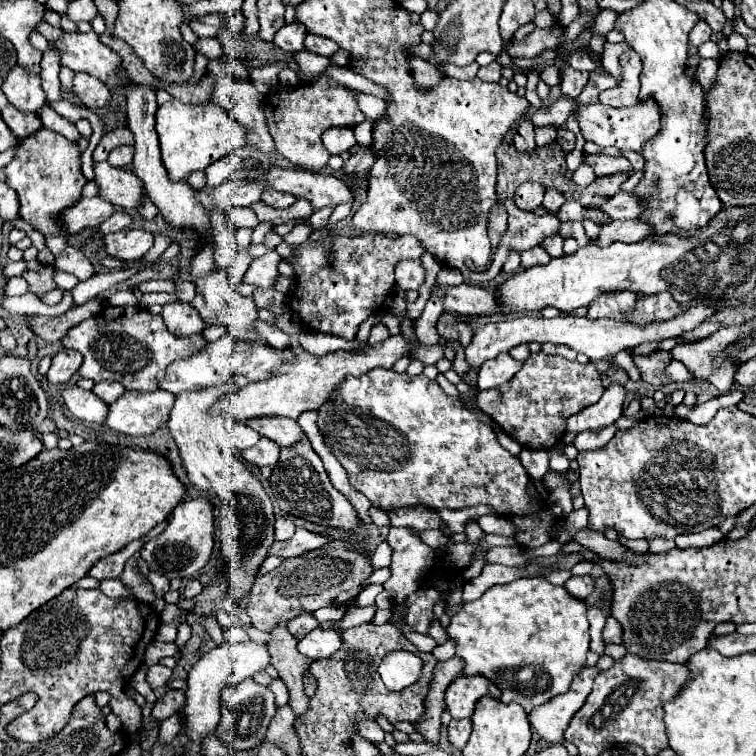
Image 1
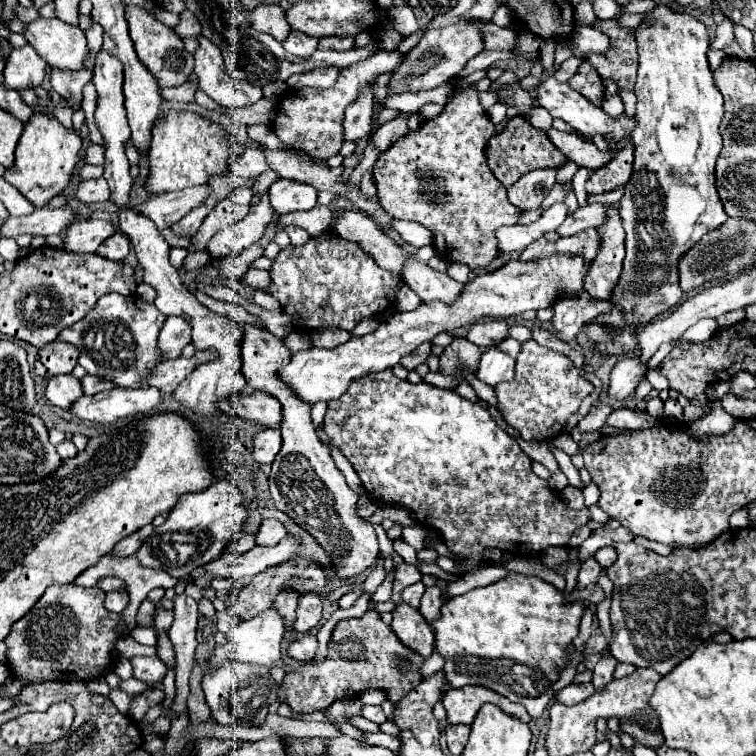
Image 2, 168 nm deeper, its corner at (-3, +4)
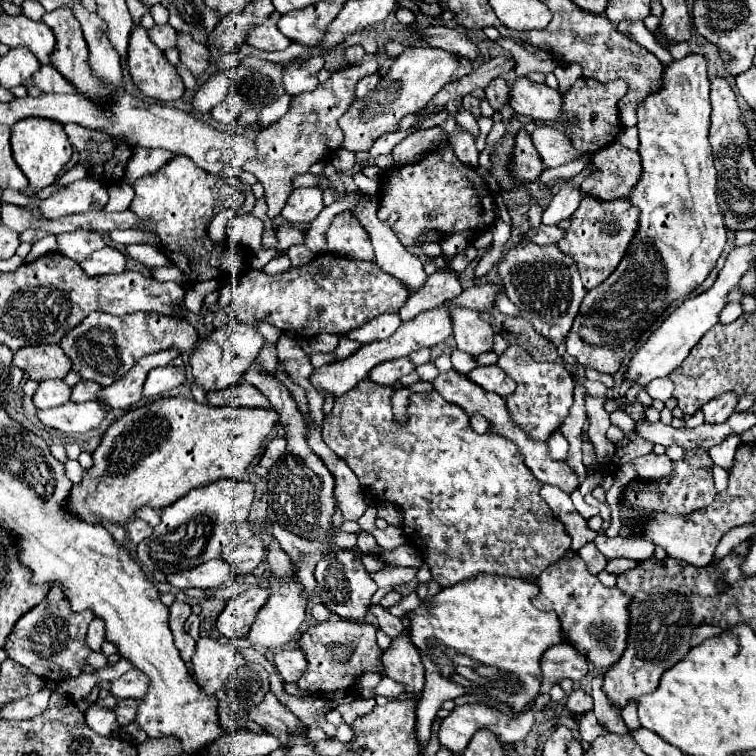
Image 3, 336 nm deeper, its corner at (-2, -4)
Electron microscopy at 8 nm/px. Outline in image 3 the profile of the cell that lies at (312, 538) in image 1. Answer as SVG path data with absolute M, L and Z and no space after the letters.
M213 559L207 563L201 563L197 569L185 571L185 573L173 573L167 577L169 585L177 589L185 587L201 587L201 589L211 589L211 587L221 587L227 579L231 579L233 569L227 565L223 559Z

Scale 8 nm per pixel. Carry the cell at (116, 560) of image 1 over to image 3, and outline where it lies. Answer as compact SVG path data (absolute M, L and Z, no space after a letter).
M139 519L131 521L131 523L127 525L127 531L129 531L129 539L131 539L133 545L139 545L145 537L151 537L151 533L153 533L153 529L151 529L147 523L139 521Z

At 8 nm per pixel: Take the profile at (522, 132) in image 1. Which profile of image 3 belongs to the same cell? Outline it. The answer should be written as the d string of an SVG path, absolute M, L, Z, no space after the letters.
M501 77L493 79L489 83L489 87L485 89L485 93L487 93L487 99L495 111L501 111L501 107L509 101L509 85Z

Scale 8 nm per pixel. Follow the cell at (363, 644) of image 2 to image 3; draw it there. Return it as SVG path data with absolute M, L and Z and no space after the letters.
M325 621L309 627L299 639L301 649L307 655L309 669L297 681L297 687L307 695L317 695L319 691L351 691L363 673L385 673L383 651L377 645L377 627L363 621Z

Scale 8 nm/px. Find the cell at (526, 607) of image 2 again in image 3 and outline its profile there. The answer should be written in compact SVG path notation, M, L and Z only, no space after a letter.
M479 575L469 581L457 583L453 587L441 589L437 597L423 601L409 615L411 639L419 647L425 665L425 689L417 705L417 735L423 749L429 741L431 725L437 717L437 709L441 709L445 699L455 699L461 695L491 697L511 707L515 713L525 713L527 705L537 697L541 689L541 677L543 677L541 675L543 653L549 647L563 643L559 617L553 611L545 613L533 607L531 601L537 595L539 595L539 587L531 581L505 577L505 575Z

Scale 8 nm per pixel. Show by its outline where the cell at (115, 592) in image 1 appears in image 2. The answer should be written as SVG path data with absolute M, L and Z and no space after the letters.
M118 591L108 593L106 599L104 599L104 605L106 605L106 609L112 611L112 613L122 611L122 609L126 609L126 605L128 605L128 593L118 593Z

